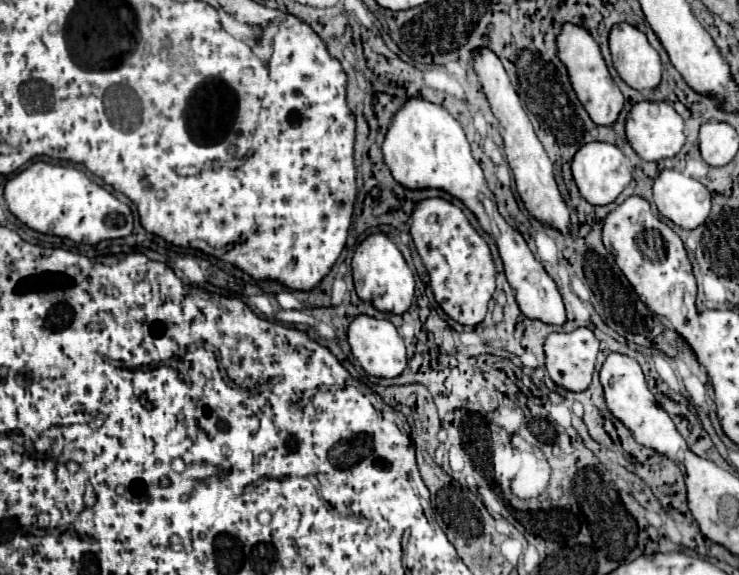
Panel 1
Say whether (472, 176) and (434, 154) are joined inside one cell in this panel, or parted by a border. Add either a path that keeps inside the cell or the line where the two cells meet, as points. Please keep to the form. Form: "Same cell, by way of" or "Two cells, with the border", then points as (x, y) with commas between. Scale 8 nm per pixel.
Same cell, by way of (453, 162)

